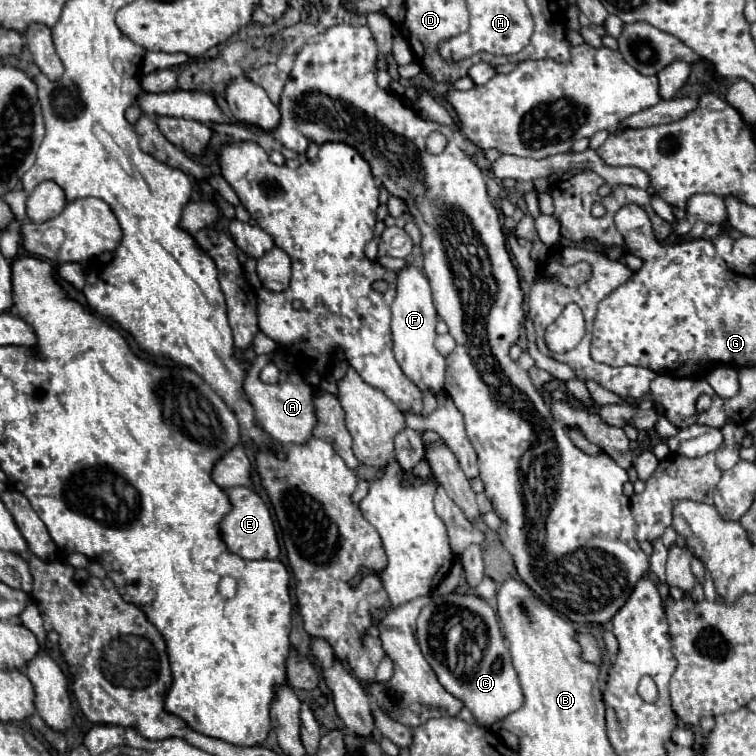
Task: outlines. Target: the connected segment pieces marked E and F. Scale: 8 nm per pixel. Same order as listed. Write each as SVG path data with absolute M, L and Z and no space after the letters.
M229 487L225 489L225 493L229 497L231 511L223 517L219 529L227 549L239 555L241 559L277 559L279 543L275 535L275 525L271 521L271 513L263 503L263 499L247 487Z
M407 265L397 271L397 293L391 303L391 331L393 331L393 351L403 373L421 389L421 391L443 391L445 383L445 357L435 349L435 323L437 313L431 297L431 287L421 269L415 265Z

